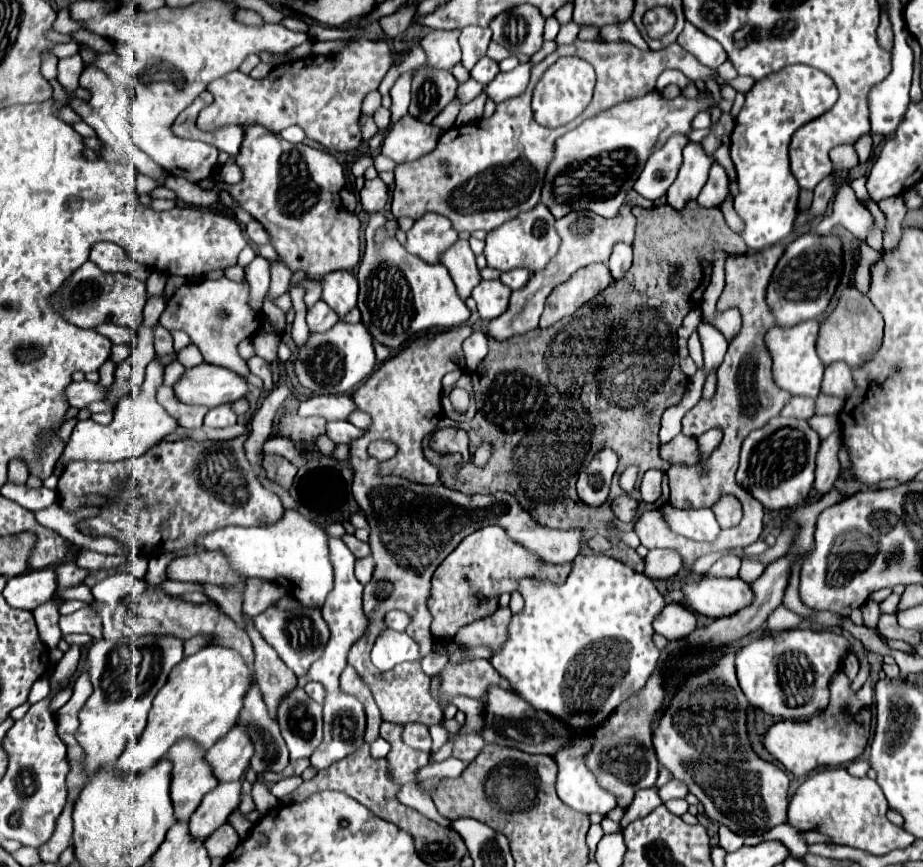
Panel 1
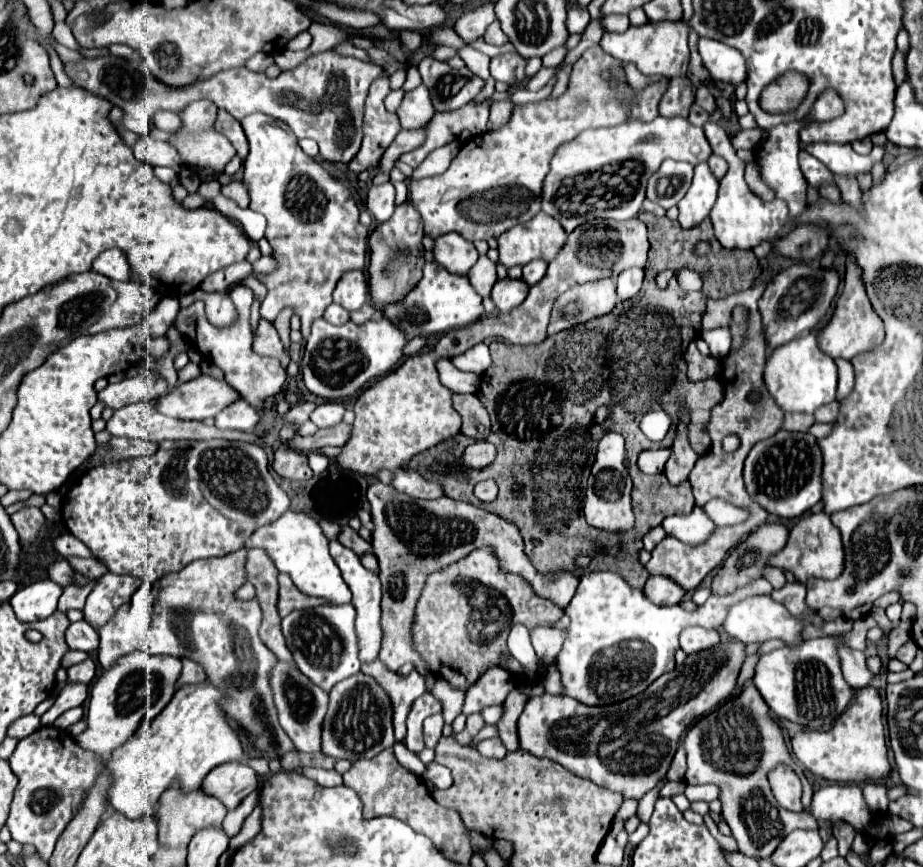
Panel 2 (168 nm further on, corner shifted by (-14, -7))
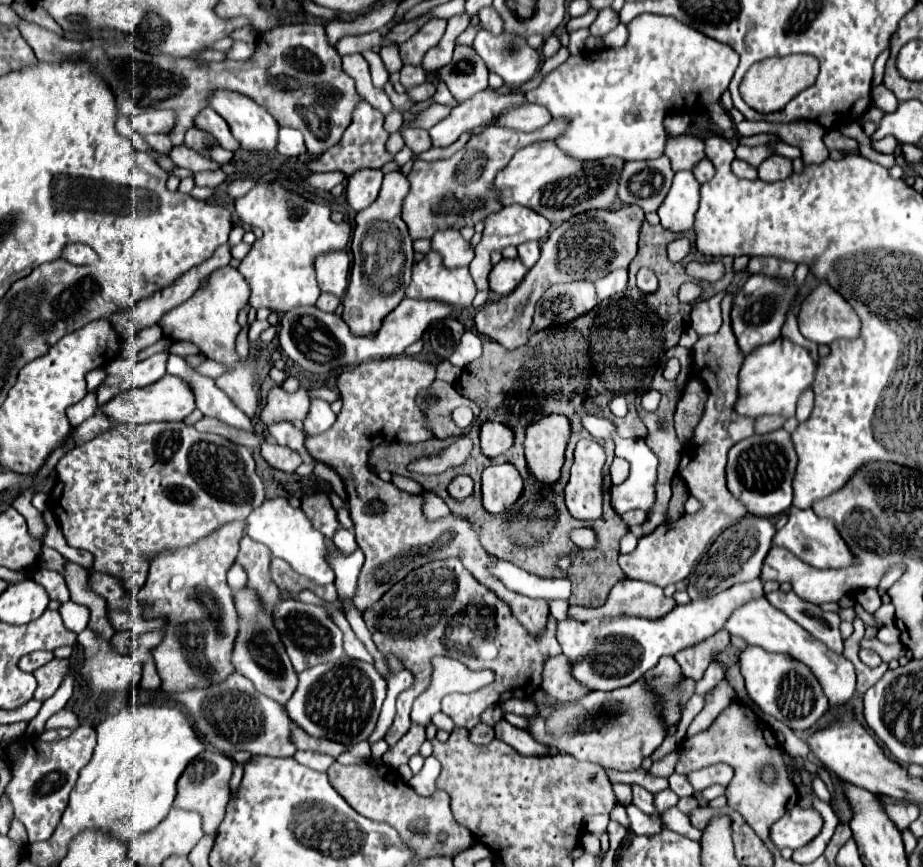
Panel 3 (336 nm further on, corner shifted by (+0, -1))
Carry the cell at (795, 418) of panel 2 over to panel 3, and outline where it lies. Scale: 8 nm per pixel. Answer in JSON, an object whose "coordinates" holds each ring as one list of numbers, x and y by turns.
{"coordinates":[[760,416,754,420,754,430,756,434,768,434,774,430,780,430,784,424,782,416]]}

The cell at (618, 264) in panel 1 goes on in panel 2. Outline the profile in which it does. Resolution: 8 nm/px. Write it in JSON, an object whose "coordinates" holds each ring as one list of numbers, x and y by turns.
{"coordinates":[[628,268,618,274,618,298,628,300,634,298,644,282,644,268]]}

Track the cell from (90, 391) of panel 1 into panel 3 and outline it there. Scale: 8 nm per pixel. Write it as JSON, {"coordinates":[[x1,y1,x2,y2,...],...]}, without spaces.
{"coordinates":[[168,352,162,354,154,354,142,362,136,364,136,368,128,374,124,374,124,382,120,384,120,390,130,390,136,386,150,386,156,380,160,380,166,374,166,360,168,360]]}

